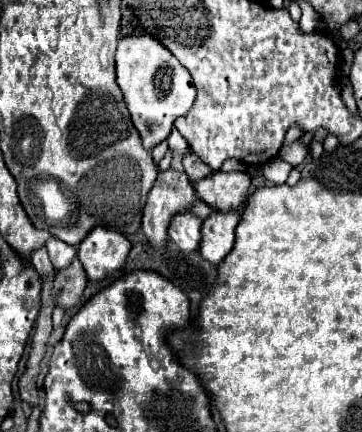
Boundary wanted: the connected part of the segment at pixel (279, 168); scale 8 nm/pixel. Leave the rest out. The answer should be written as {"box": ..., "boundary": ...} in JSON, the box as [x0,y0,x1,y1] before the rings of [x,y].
{"box":[263,157,293,185],"boundary":[[[275,157],[275,159],[271,159],[271,161],[267,161],[267,163],[263,165],[263,175],[265,175],[265,179],[267,179],[269,183],[279,185],[279,183],[285,183],[285,179],[289,177],[289,171],[291,171],[291,169],[293,169],[293,167],[291,167],[289,163],[285,163],[283,159]]]}

